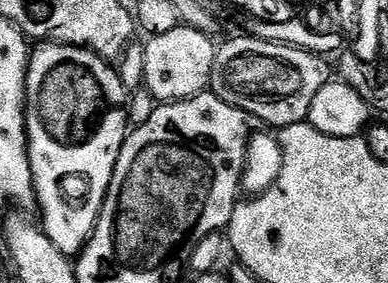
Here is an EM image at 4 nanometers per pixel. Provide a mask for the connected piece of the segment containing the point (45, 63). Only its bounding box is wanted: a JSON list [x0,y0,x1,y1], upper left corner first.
[25,42,130,256]

